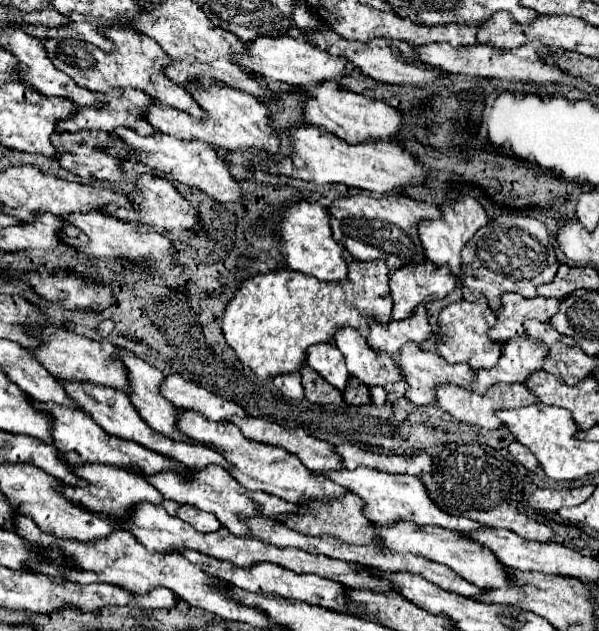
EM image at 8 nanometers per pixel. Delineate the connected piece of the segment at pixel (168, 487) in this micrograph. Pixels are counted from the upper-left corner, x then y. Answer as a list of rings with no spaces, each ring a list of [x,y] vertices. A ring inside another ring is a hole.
[[[207,466],[205,470],[193,470],[193,478],[185,480],[179,478],[177,474],[155,474],[147,478],[153,486],[157,486],[157,490],[161,490],[161,494],[169,500],[177,500],[181,504],[191,504],[197,506],[199,510],[205,512],[213,512],[219,522],[229,528],[233,534],[237,536],[253,536],[249,534],[249,530],[245,530],[245,518],[253,518],[253,514],[257,514],[257,518],[269,518],[271,522],[277,522],[277,518],[273,518],[273,514],[295,514],[295,510],[299,512],[299,504],[291,504],[285,502],[283,498],[277,498],[273,494],[265,494],[265,492],[253,492],[253,490],[245,490],[237,480],[231,478],[231,474],[227,474],[225,468],[221,466]]]

